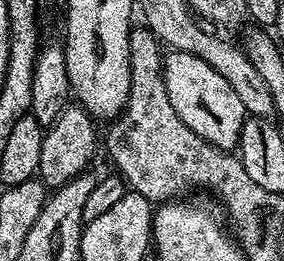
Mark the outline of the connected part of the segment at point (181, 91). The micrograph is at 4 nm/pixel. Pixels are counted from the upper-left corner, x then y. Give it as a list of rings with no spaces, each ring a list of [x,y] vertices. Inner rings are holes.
[[[168,52],[163,58],[163,78],[165,91],[169,91],[169,103],[173,103],[177,119],[181,119],[189,131],[201,135],[205,143],[218,149],[231,151],[238,146],[248,111],[237,91],[233,91],[233,87],[229,87],[229,83],[225,83],[209,63],[205,63],[205,59],[188,53]]]

